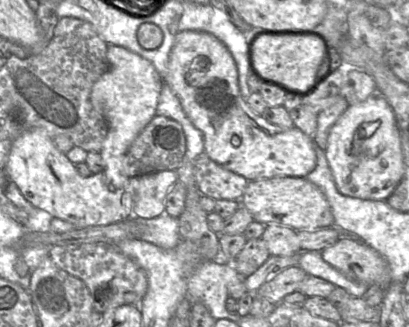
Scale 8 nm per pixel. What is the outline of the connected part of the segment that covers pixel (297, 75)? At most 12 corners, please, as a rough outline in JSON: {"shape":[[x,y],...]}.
{"shape":[[264,35],[252,58],[260,75],[300,93],[323,51],[315,36]]}

